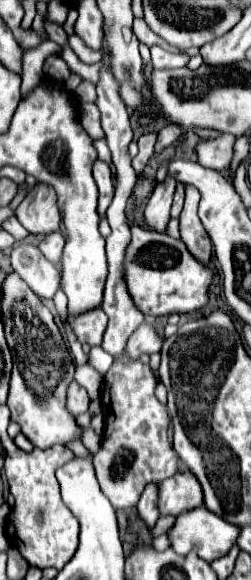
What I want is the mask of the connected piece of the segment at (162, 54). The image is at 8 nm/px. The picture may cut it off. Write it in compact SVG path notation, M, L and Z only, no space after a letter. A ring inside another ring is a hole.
M152 48L152 64L154 68L182 68L186 66L188 56L182 54L170 54L162 48Z

